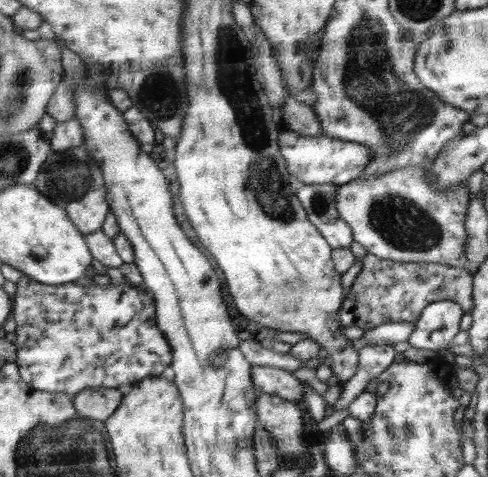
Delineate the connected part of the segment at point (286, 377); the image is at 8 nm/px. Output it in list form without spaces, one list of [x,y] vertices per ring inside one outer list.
[[[254,365],[251,372],[254,387],[260,393],[277,395],[294,404],[304,398],[303,384],[290,371]]]

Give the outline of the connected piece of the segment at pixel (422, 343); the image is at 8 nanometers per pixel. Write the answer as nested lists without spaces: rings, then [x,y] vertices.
[[[451,300],[431,302],[416,320],[416,329],[408,343],[416,349],[443,351],[461,330],[460,318],[465,314],[460,304]]]

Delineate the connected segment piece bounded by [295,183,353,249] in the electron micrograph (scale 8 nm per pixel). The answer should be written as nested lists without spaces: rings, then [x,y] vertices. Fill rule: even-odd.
[[[306,184],[295,194],[306,211],[308,220],[320,231],[331,248],[352,244],[352,230],[336,210],[338,184]]]

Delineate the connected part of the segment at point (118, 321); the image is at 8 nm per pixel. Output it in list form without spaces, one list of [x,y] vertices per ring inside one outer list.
[[[22,275],[17,282],[17,291],[14,295],[14,320],[16,322],[16,340],[13,344],[17,347],[18,353],[16,365],[20,369],[21,380],[28,385],[32,385],[38,391],[65,393],[66,395],[77,395],[85,391],[86,388],[127,388],[136,383],[140,383],[146,378],[160,377],[166,368],[171,366],[171,351],[166,343],[162,332],[156,327],[155,300],[153,295],[139,286],[132,286],[128,281],[106,286],[97,285],[79,285],[77,281],[66,284],[42,284],[32,280],[30,276]]]

